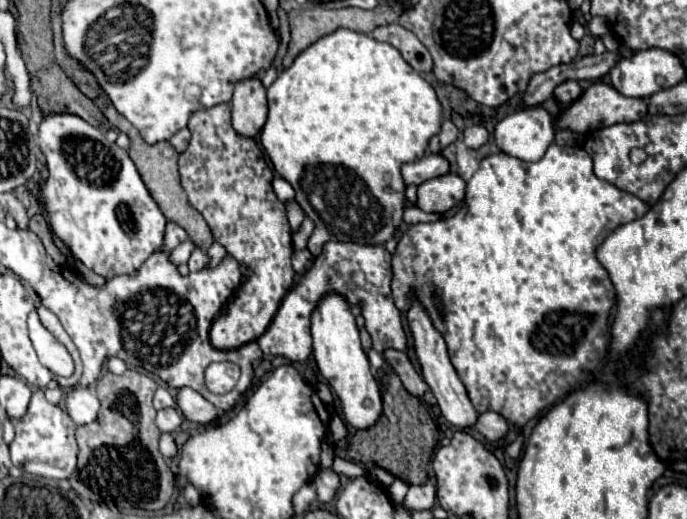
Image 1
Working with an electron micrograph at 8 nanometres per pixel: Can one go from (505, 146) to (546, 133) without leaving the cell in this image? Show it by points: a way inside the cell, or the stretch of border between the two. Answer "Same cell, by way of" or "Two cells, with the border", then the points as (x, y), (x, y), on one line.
Same cell, by way of (545, 140)

